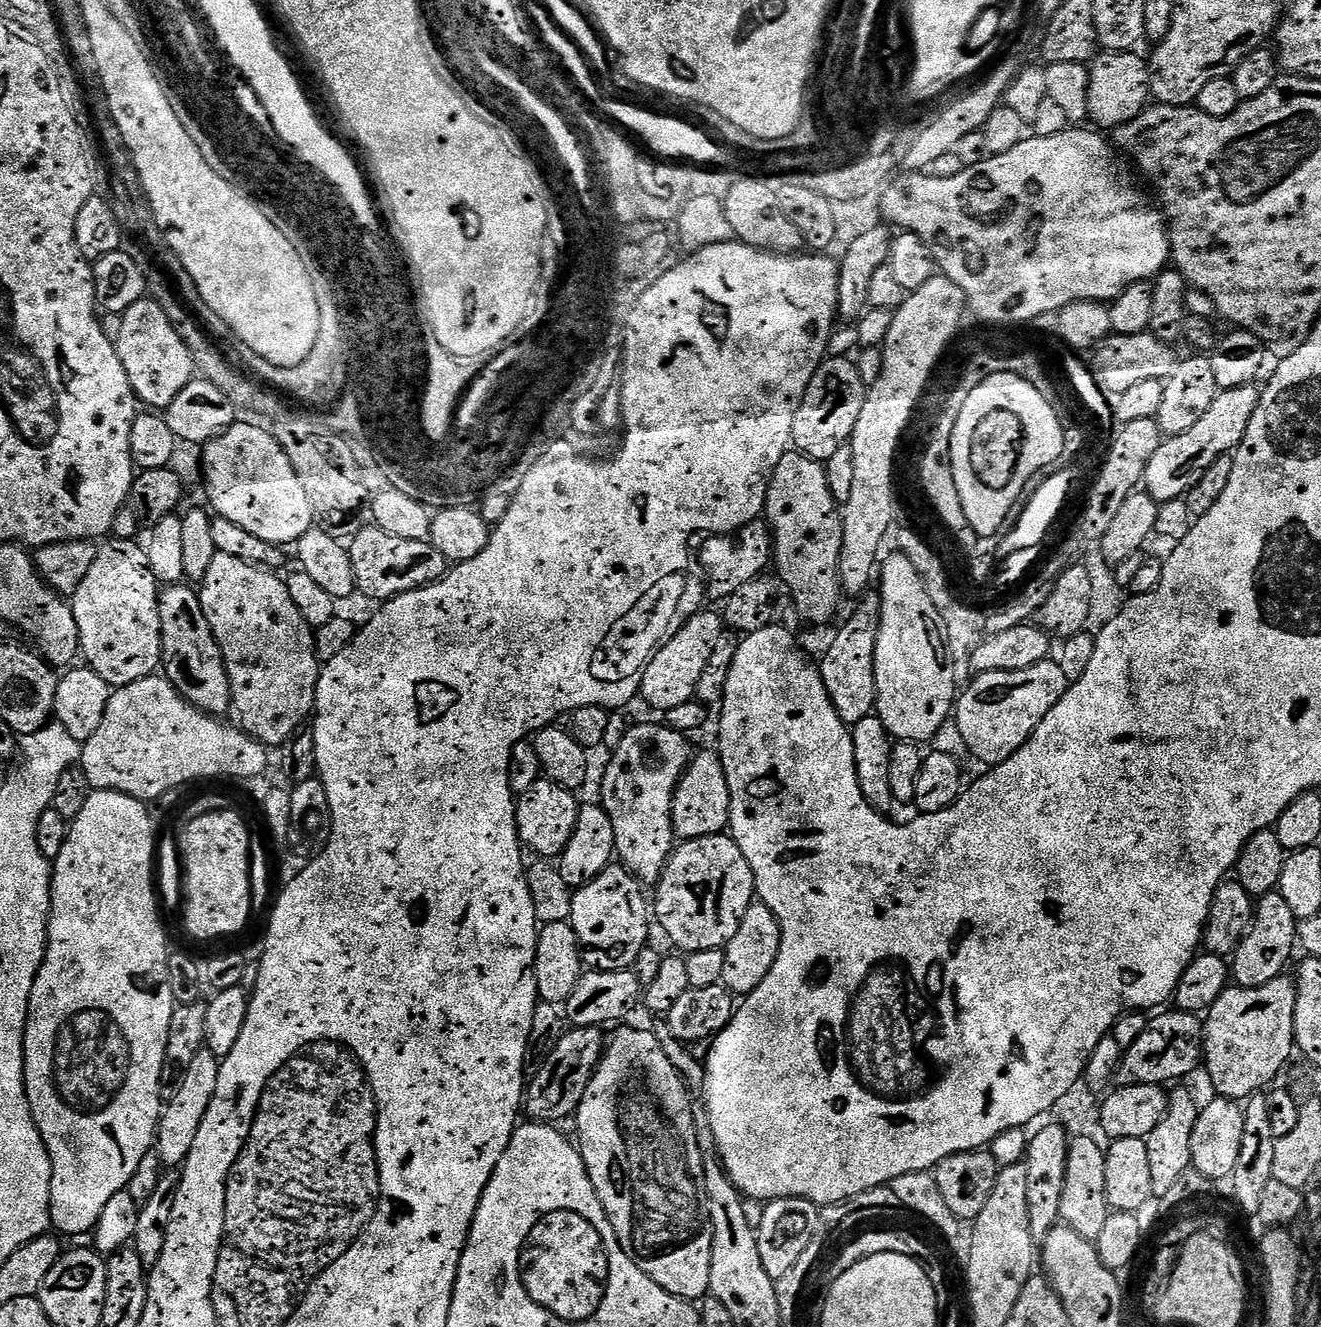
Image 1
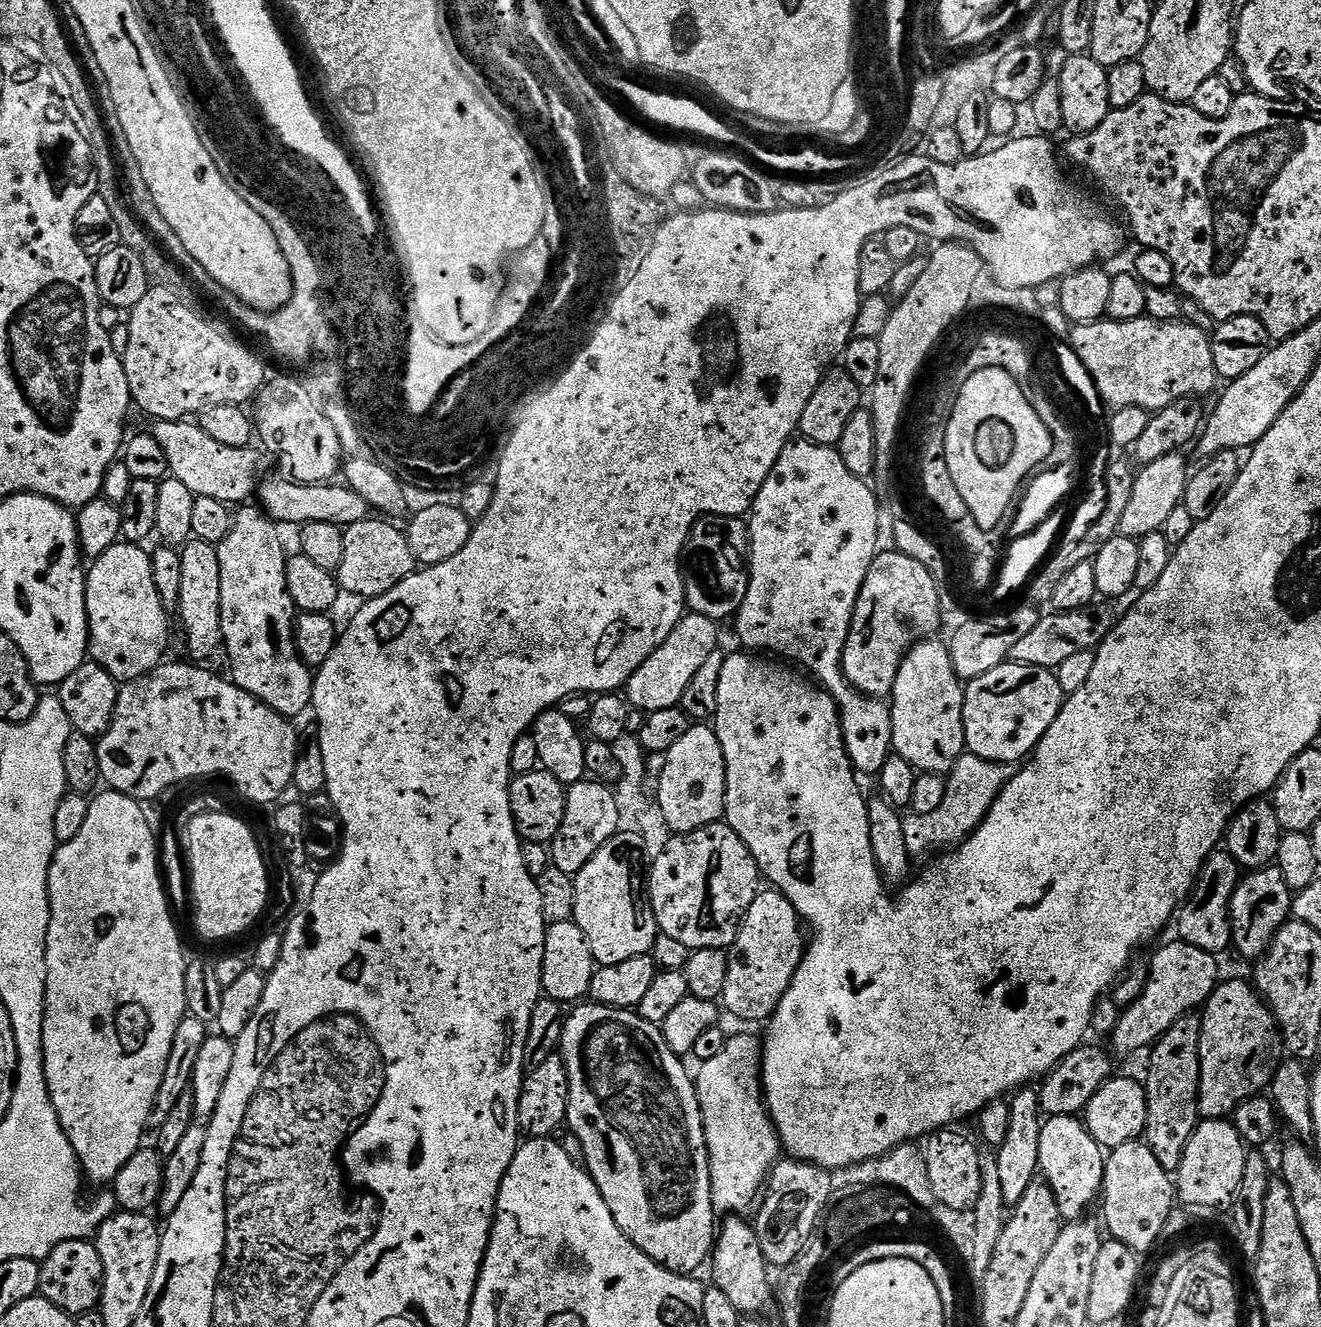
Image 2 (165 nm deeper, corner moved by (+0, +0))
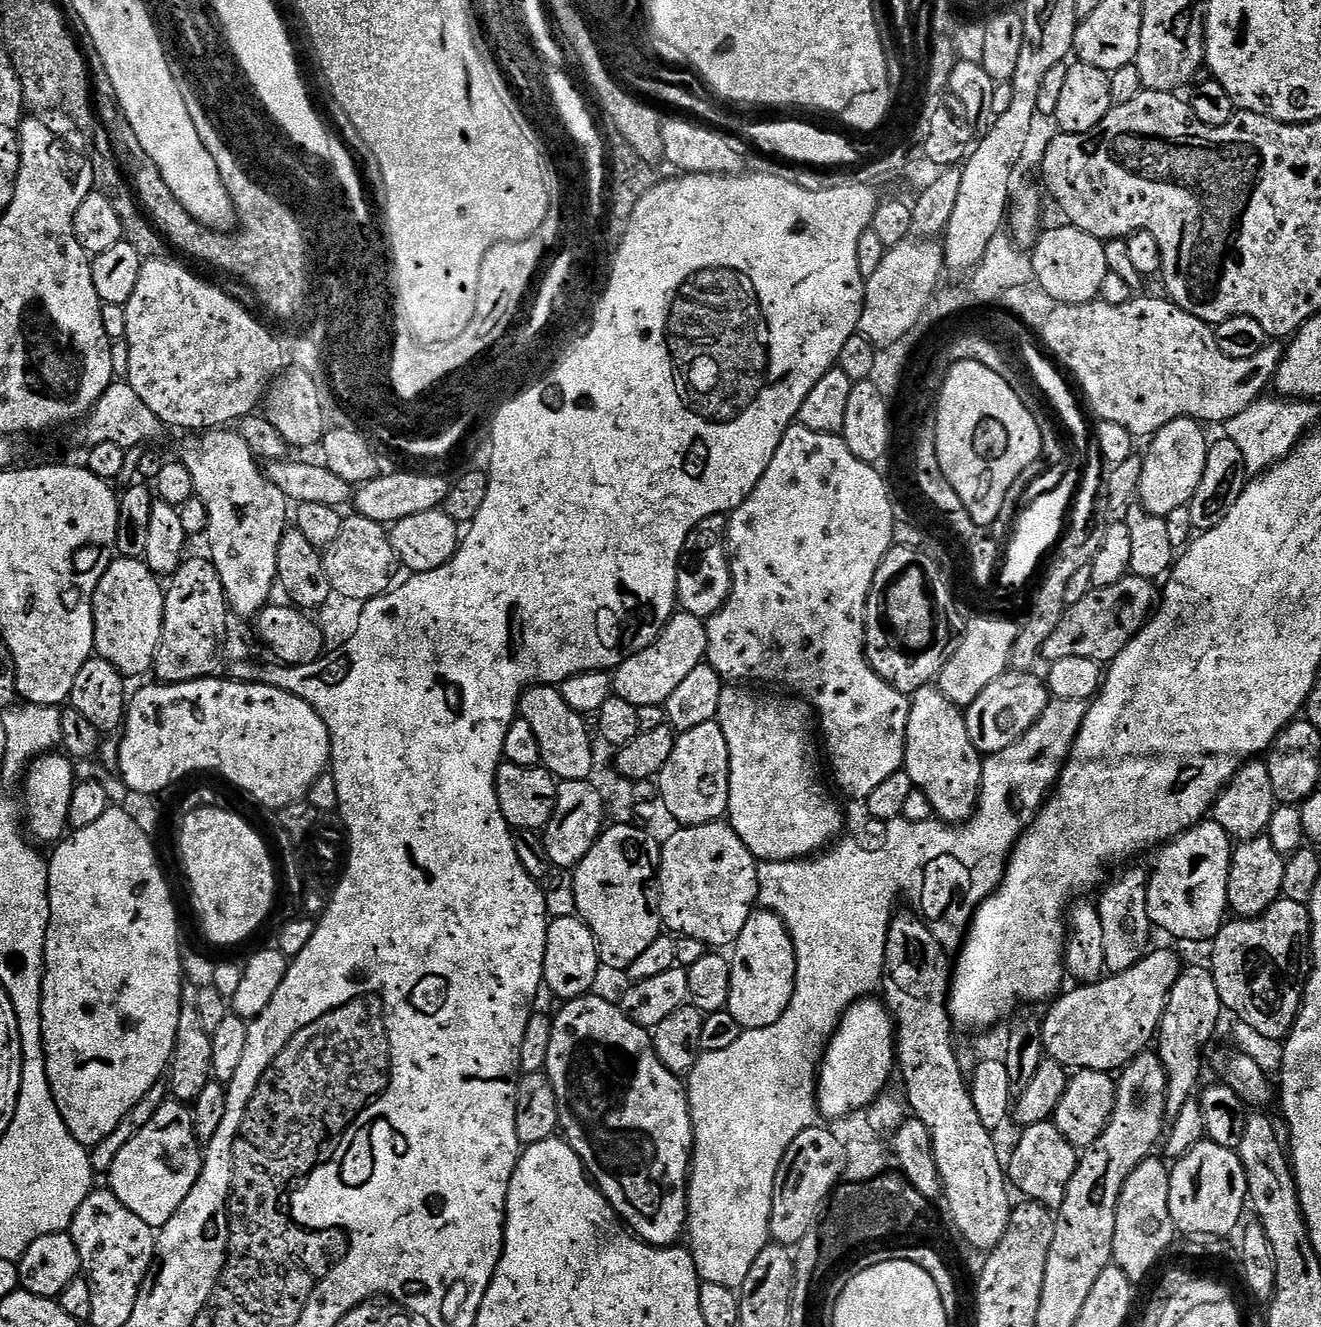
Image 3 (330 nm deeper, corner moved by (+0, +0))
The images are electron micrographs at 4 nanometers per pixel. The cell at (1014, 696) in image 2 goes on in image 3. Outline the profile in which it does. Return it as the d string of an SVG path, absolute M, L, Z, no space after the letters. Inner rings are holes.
M1009 670L999 676L974 702L966 709L970 742L981 754L991 754L998 750L1006 750L1018 738L1022 738L1038 722L1038 718L1046 710L1050 693L1048 685L1032 672Z

